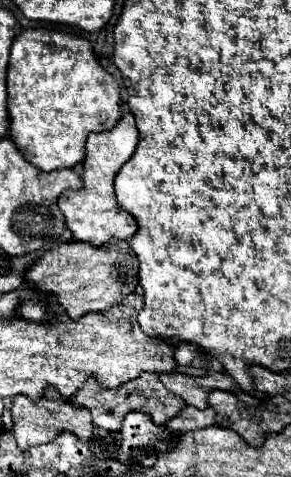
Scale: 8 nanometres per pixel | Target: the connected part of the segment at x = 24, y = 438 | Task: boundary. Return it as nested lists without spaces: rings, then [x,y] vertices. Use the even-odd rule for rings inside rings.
[[[50,387],[46,391],[46,395],[38,401],[32,401],[26,395],[18,395],[18,397],[12,399],[12,417],[14,417],[12,433],[16,437],[16,443],[18,443],[20,451],[28,451],[34,445],[50,443],[62,431],[70,431],[70,433],[82,437],[82,441],[92,441],[94,425],[92,425],[92,419],[90,419],[90,411],[84,409],[84,407],[74,407],[68,401],[58,403],[58,397],[60,397],[58,391],[54,391],[54,387]]]

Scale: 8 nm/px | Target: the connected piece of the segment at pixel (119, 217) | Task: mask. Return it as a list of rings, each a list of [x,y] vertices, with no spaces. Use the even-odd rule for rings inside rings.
[[[132,113],[124,115],[110,131],[88,135],[82,173],[84,187],[80,191],[64,191],[58,199],[58,205],[66,217],[66,225],[76,241],[88,241],[96,247],[102,247],[110,239],[129,241],[136,233],[138,229],[136,219],[118,205],[114,195],[114,177],[120,171],[120,167],[134,155],[136,145],[138,145],[138,131]]]

